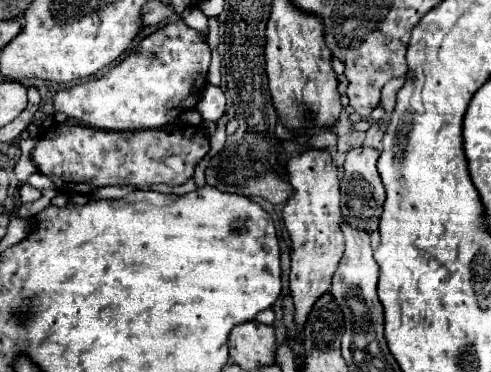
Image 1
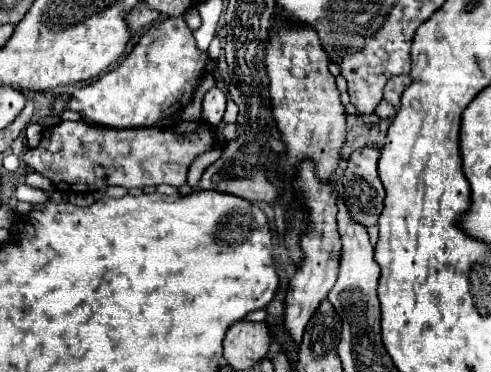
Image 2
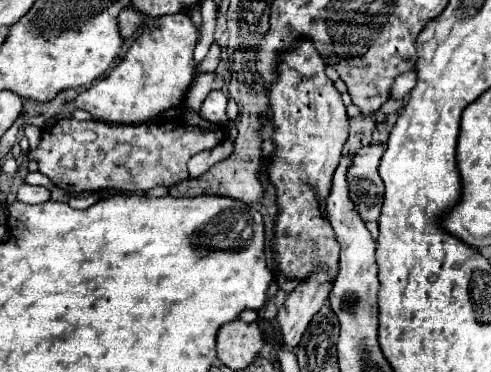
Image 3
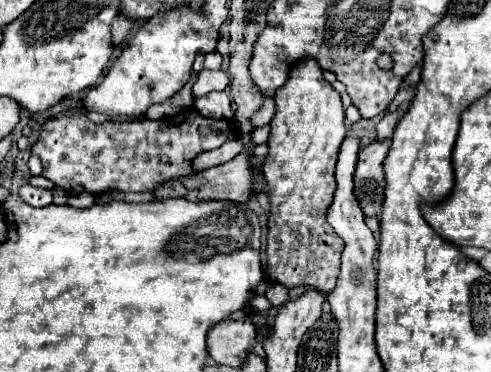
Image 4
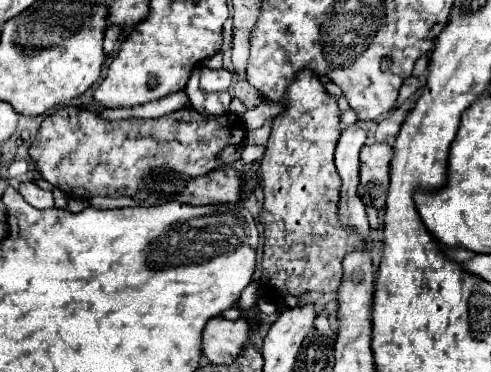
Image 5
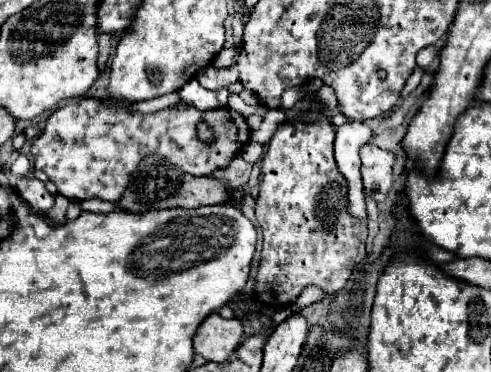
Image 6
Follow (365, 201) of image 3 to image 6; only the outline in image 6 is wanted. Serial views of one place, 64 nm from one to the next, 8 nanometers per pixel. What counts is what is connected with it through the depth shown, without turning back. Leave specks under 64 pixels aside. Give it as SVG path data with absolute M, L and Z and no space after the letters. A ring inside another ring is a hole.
M366 144L360 148L360 160L366 196L372 196L376 202L382 202L392 188L394 154L374 144Z

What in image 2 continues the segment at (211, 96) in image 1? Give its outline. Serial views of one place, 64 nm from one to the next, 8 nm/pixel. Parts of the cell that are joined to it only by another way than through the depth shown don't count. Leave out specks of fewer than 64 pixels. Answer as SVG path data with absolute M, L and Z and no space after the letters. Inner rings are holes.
M212 88L204 96L204 102L202 102L202 118L216 126L216 124L222 122L224 110L226 110L226 96L224 96L224 92L220 88Z

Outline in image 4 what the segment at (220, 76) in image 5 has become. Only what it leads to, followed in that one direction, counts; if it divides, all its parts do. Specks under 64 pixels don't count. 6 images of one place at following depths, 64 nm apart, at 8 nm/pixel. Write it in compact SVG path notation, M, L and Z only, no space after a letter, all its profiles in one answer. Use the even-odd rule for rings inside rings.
M202 70L198 80L192 86L192 94L194 96L204 96L210 94L212 90L224 90L230 84L230 78L226 72L222 70Z

